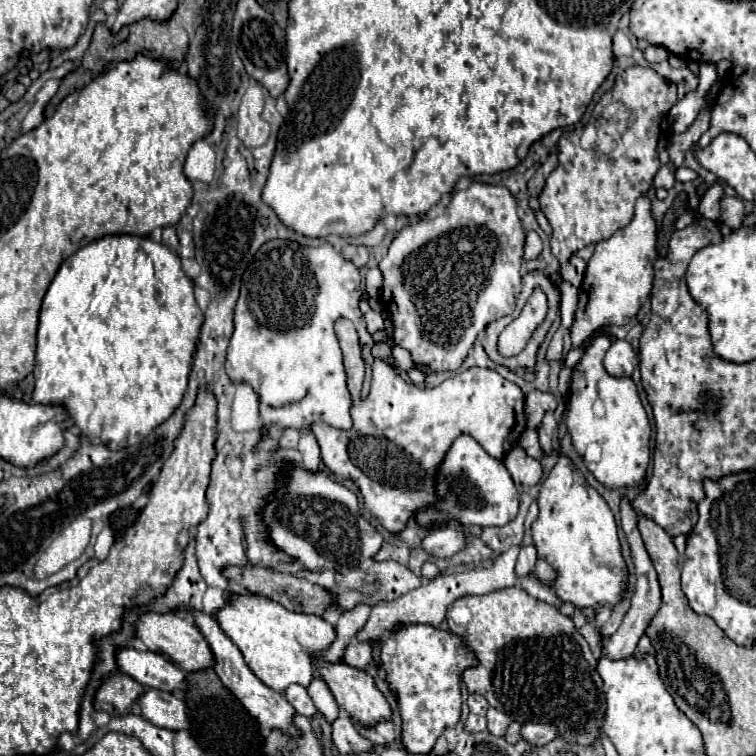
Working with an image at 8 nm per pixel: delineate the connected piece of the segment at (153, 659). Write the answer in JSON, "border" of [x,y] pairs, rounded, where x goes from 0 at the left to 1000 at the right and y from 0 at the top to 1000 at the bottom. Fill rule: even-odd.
{"border":[[[161,856],[153,864],[153,877],[161,885],[161,890],[172,893],[190,909],[212,911],[212,914],[222,914],[222,917],[246,911],[243,888],[209,864]]]}

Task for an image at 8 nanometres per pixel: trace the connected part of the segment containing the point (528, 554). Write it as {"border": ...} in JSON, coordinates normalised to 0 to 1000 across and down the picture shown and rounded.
{"border":[[[693,721],[690,731],[685,734],[685,742],[683,742],[683,761],[685,763],[701,761],[706,747],[709,747],[709,724],[706,721]]]}

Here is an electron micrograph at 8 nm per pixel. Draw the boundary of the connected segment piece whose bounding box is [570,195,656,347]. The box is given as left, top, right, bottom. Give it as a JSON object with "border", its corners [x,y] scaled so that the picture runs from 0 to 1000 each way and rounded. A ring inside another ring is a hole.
{"border":[[[847,258],[841,266],[836,292],[828,300],[817,303],[807,316],[788,321],[786,337],[778,343],[759,429],[754,435],[757,459],[771,456],[794,433],[828,430],[836,419],[841,419],[844,409],[854,401],[854,396],[862,388],[865,343],[868,343],[868,292],[862,284],[857,258]],[[804,356],[815,356],[815,361],[804,361]]]}

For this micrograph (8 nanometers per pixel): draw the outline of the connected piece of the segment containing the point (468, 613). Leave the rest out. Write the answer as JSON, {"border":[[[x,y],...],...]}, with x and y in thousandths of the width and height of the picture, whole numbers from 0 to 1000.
{"border":[[[685,776],[651,782],[635,790],[611,790],[593,803],[590,821],[595,835],[611,840],[619,856],[630,864],[632,880],[614,888],[614,906],[622,917],[638,919],[653,938],[669,943],[688,959],[696,954],[735,959],[738,975],[749,983],[788,985],[794,975],[794,956],[802,943],[802,922],[796,914],[796,898],[788,888],[788,872],[775,845],[762,835],[754,816],[743,813],[738,803],[698,790]]]}

